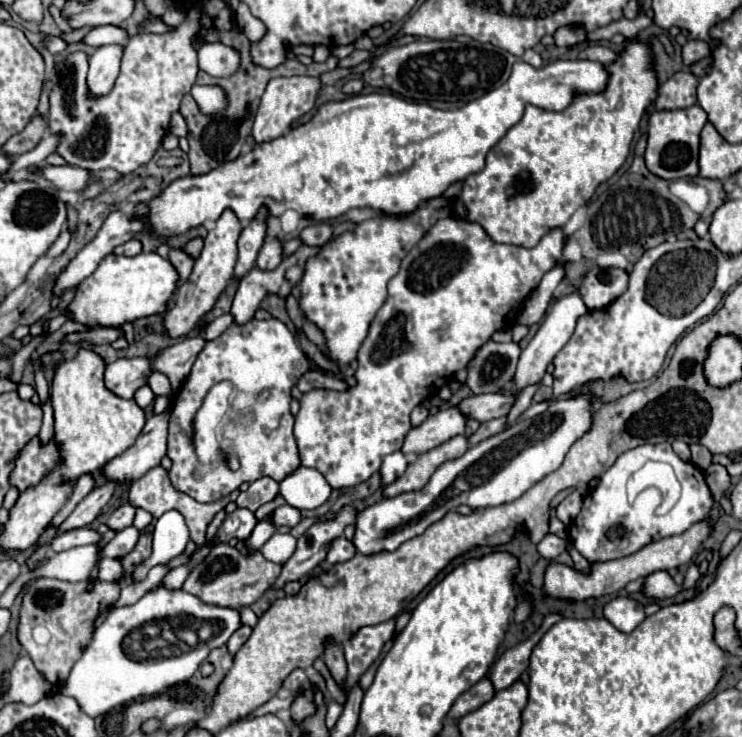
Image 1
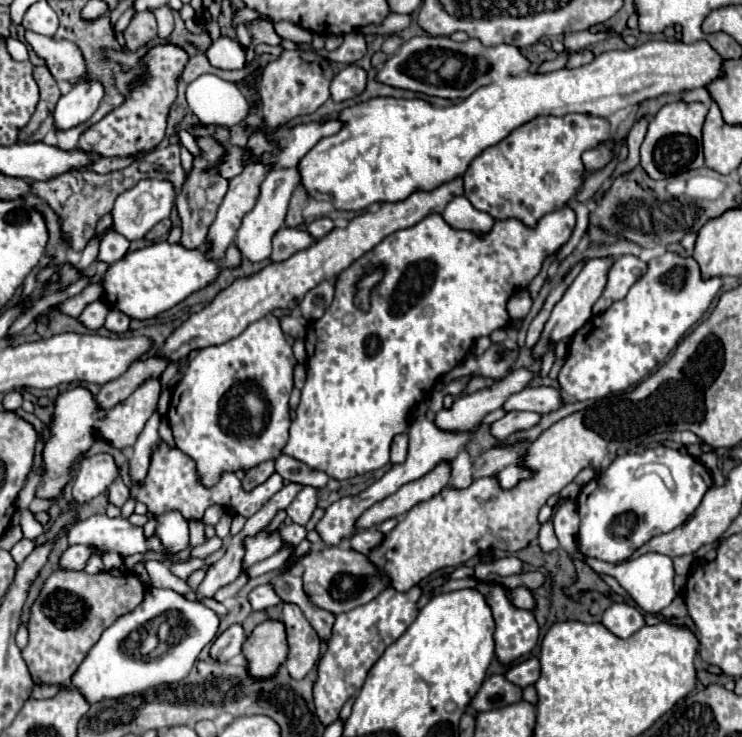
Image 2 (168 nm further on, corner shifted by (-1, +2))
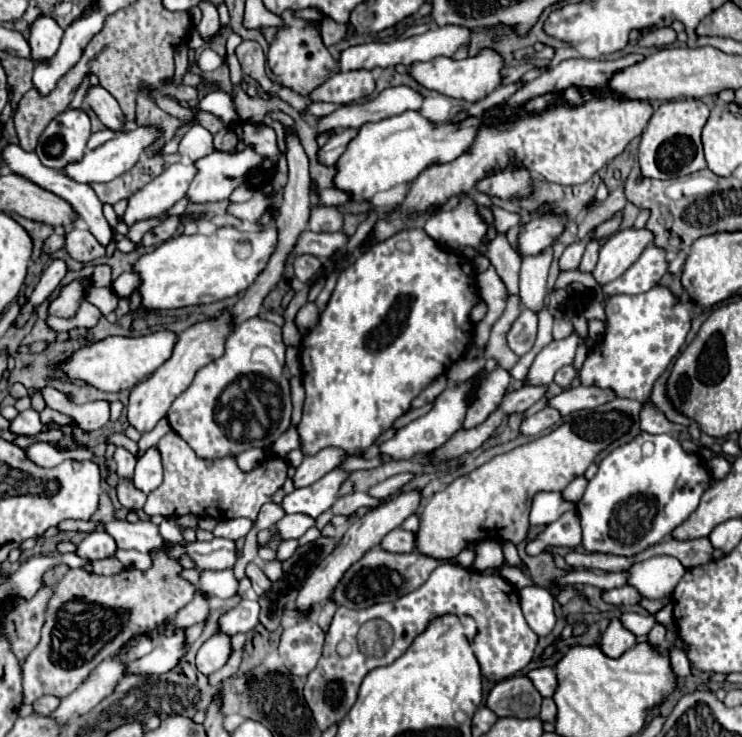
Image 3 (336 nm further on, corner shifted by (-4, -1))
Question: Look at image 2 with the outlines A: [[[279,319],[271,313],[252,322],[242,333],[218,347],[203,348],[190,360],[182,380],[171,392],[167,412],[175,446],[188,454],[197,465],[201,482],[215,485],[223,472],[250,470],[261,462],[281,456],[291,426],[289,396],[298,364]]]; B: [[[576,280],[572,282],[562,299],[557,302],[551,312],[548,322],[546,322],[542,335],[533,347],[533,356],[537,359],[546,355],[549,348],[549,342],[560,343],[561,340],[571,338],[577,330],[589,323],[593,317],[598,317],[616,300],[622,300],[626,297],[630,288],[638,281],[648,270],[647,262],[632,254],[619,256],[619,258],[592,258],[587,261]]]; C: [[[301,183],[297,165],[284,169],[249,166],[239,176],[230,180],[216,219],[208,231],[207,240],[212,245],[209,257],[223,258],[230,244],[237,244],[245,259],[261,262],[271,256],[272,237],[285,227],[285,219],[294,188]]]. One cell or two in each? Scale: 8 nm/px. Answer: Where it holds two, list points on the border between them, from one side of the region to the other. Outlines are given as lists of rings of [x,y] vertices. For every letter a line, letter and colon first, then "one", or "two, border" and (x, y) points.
A: one
B: two, border (615, 258), (609, 267), (603, 291), (591, 308), (593, 316)
C: two, border (270, 169), (258, 185), (255, 203), (241, 218), (239, 228), (235, 233), (234, 242)

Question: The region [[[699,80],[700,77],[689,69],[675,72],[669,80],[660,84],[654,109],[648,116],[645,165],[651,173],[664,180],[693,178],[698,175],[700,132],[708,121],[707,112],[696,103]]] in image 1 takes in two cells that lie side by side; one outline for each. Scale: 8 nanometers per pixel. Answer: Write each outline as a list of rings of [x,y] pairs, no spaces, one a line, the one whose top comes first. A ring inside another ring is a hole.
[[[689,69],[675,72],[669,80],[660,84],[654,111],[689,108],[697,102],[697,86],[700,77]]]
[[[697,103],[689,108],[652,110],[648,116],[648,141],[644,153],[645,165],[649,171],[664,180],[696,177],[699,172],[700,132],[707,121],[707,112]]]

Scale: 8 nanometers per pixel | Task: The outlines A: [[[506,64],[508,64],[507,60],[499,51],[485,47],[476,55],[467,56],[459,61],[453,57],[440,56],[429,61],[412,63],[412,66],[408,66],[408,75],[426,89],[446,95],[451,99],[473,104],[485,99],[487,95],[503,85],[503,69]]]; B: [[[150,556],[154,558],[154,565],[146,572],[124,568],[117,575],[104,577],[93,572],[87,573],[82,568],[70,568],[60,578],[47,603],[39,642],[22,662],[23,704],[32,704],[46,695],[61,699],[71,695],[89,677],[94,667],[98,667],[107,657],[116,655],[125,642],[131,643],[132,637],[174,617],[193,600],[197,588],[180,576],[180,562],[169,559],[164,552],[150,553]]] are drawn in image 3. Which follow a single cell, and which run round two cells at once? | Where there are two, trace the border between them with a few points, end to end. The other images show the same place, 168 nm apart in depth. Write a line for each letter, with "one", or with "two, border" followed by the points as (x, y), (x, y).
A: one
B: one

